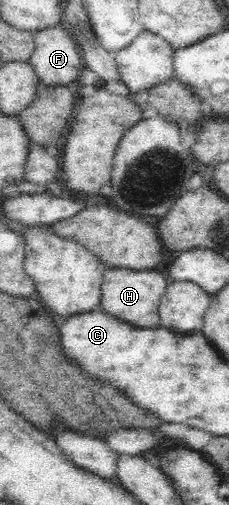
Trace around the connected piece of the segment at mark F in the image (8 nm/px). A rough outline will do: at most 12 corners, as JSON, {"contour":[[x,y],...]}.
{"contour":[[63,23],[35,31],[41,86],[74,84],[81,50]]}

